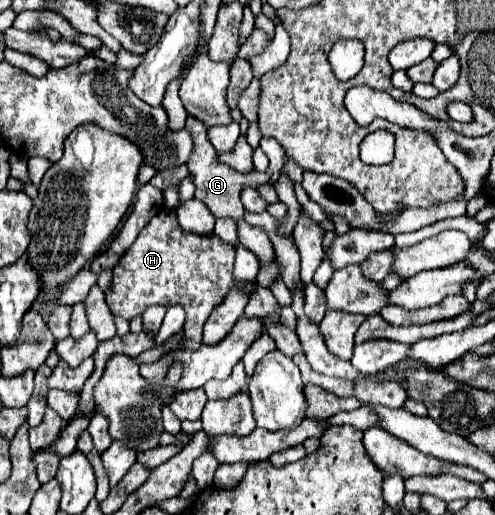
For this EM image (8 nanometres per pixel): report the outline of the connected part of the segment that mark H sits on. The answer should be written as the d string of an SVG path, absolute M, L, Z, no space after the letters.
M160 212L140 232L132 248L124 252L120 264L114 268L112 292L106 302L114 314L130 320L150 304L182 304L186 310L184 324L184 346L196 350L202 342L202 326L210 312L224 300L228 288L234 286L232 244L222 242L218 236L196 236L178 228L174 212Z

